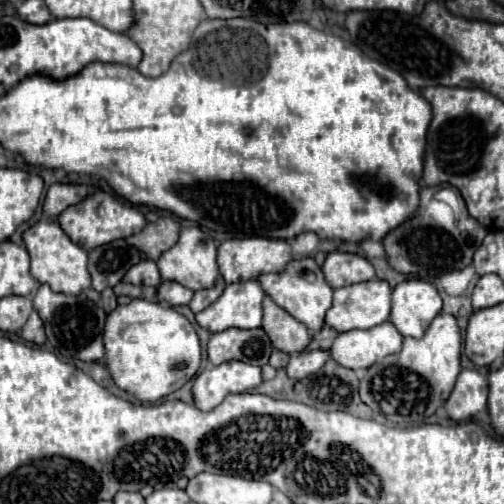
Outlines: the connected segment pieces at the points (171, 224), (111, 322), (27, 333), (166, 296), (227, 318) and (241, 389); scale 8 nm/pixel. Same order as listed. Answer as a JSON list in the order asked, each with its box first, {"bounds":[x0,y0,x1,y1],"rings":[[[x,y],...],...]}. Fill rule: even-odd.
[{"bounds":[128,217,180,259],"rings":[[[160,217],[156,223],[148,223],[140,233],[128,237],[128,243],[134,243],[150,259],[158,259],[164,251],[176,245],[180,235],[180,223],[174,217]]]},{"bounds":[104,299,200,401],"rings":[[[146,299],[118,305],[104,327],[106,363],[114,383],[140,401],[158,401],[180,389],[200,367],[200,341],[190,321],[176,309]]]},{"bounds":[20,311,46,345],"rings":[[[32,311],[30,319],[26,321],[26,325],[22,327],[20,331],[20,337],[24,341],[30,341],[30,343],[36,343],[36,345],[42,345],[46,341],[46,335],[44,335],[44,325],[42,325],[42,319],[38,317],[36,311]]]},{"bounds":[158,281,192,307],"rings":[[[162,281],[160,287],[158,287],[158,299],[160,301],[166,301],[168,305],[172,307],[178,307],[178,305],[188,305],[190,299],[192,299],[192,291],[180,283],[174,283],[174,281]]]},{"bounds":[196,281,264,333],"rings":[[[258,281],[230,283],[216,303],[196,315],[202,329],[220,333],[226,329],[256,329],[262,325],[264,291]]]},{"bounds":[192,361,262,411],"rings":[[[228,361],[202,371],[192,385],[194,405],[200,411],[210,411],[230,393],[246,393],[262,383],[260,367]]]}]

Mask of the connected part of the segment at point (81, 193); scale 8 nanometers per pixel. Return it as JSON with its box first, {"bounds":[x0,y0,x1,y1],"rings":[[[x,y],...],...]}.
{"bounds":[44,183,90,215],"rings":[[[56,183],[48,189],[44,199],[44,211],[50,215],[60,215],[66,207],[82,203],[88,197],[90,189],[86,185],[64,185]]]}

